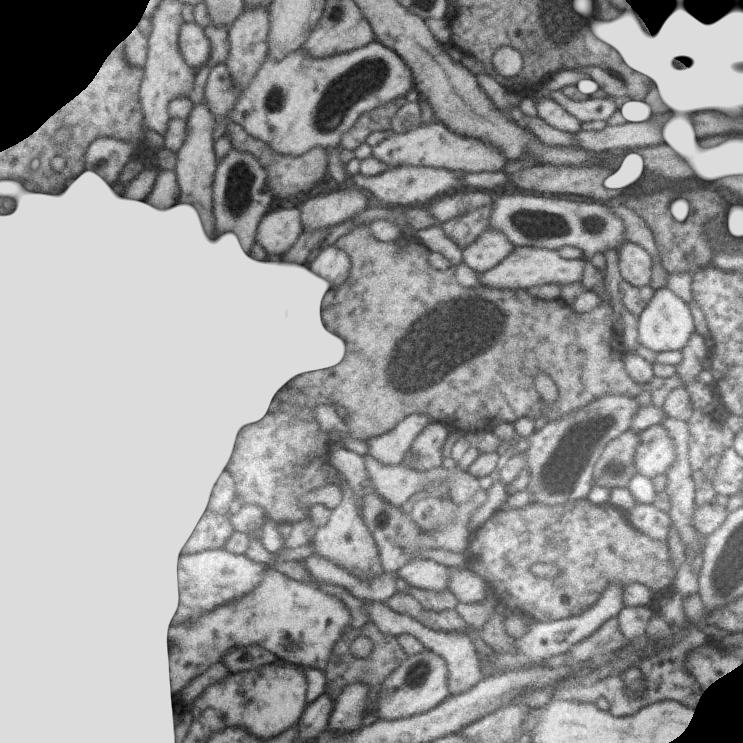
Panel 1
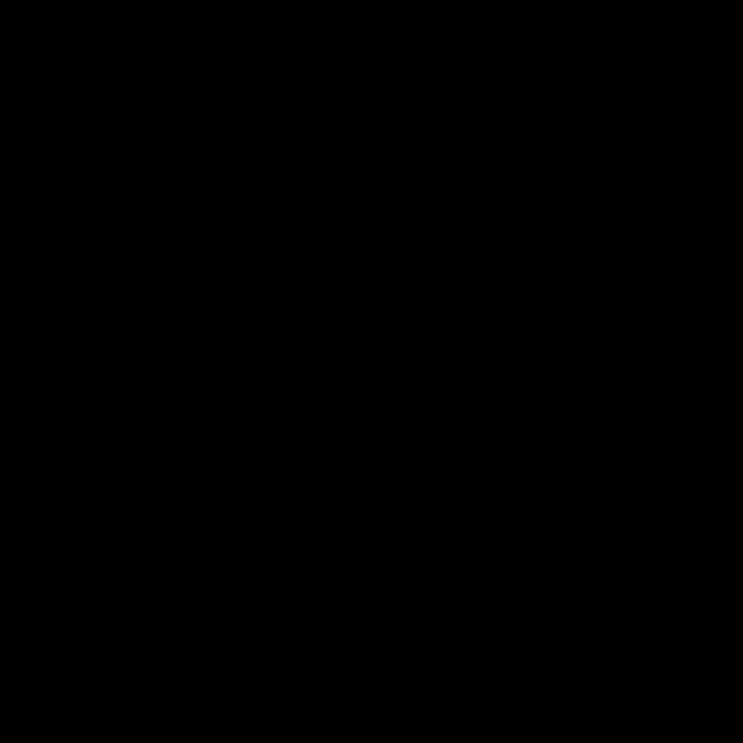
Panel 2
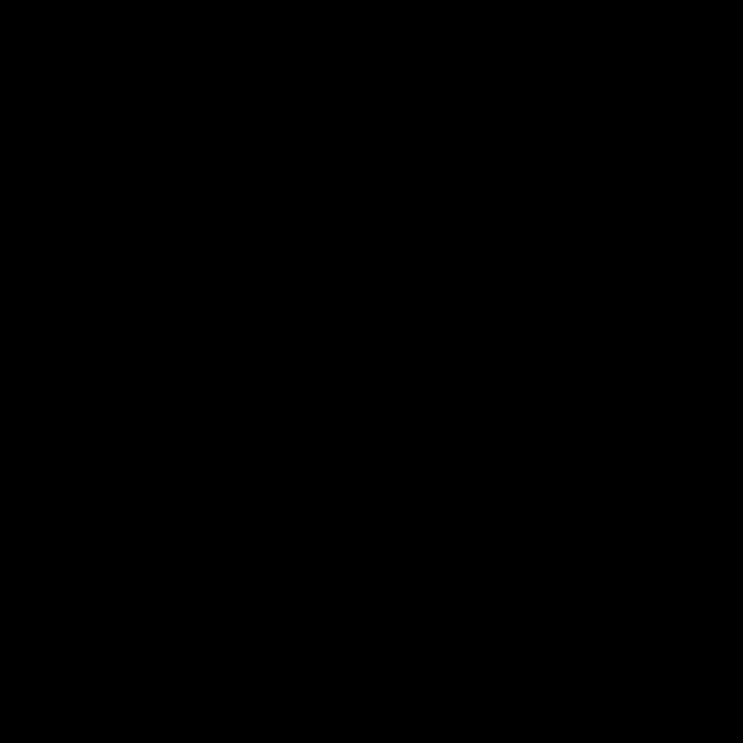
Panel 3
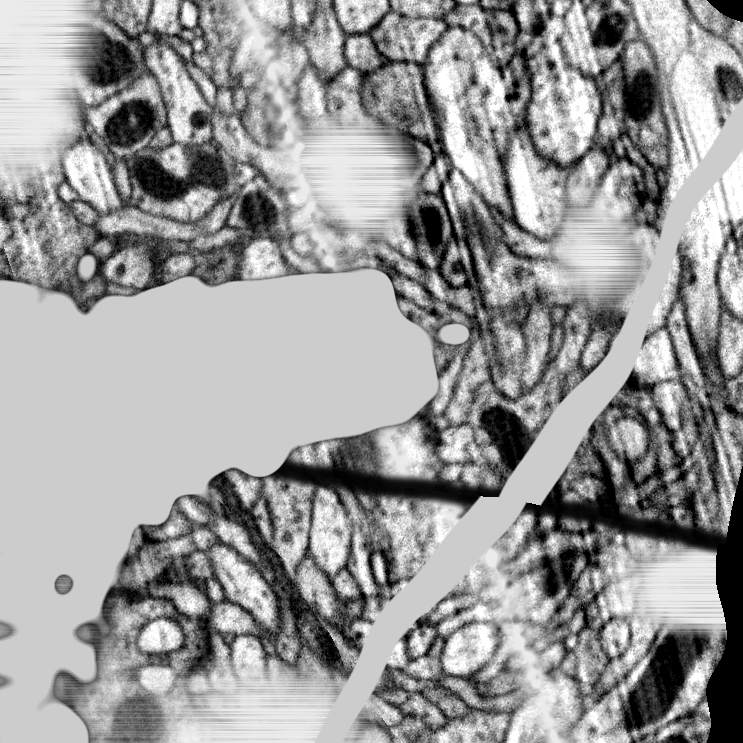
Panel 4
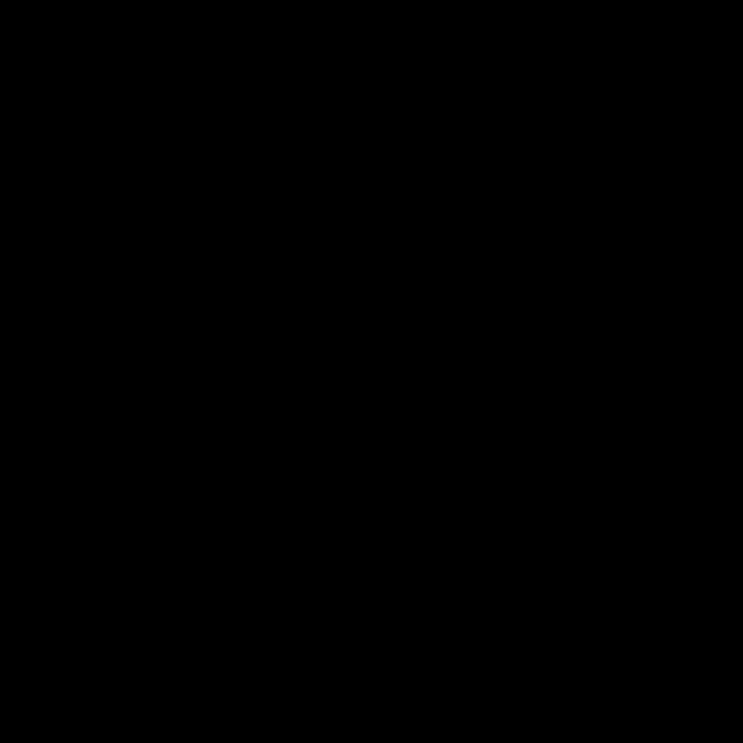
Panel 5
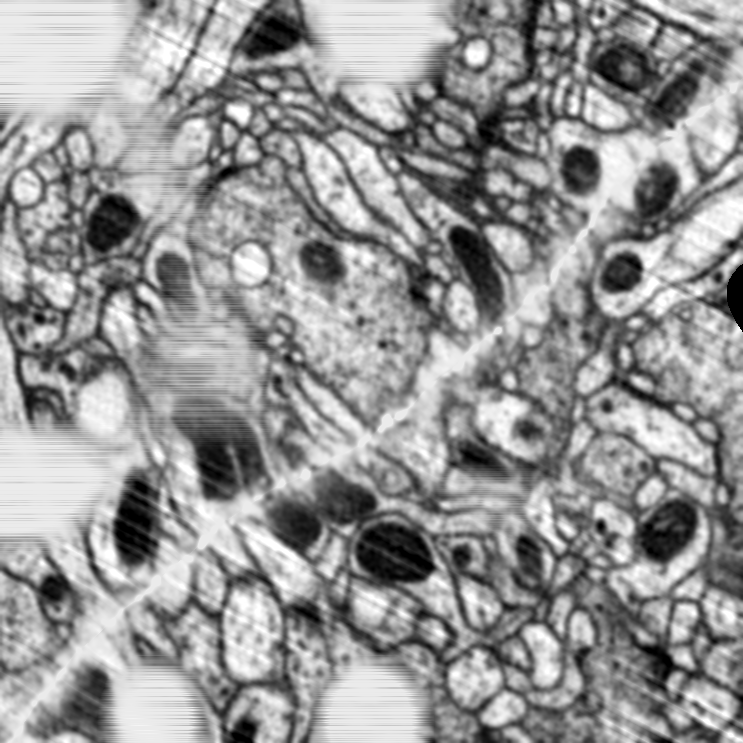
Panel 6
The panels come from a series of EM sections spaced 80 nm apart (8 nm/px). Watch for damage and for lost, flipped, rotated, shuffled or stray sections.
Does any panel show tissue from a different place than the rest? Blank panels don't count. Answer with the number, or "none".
none

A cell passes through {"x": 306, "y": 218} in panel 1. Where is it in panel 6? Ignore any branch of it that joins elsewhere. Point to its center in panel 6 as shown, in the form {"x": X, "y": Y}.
{"x": 513, "y": 247}

